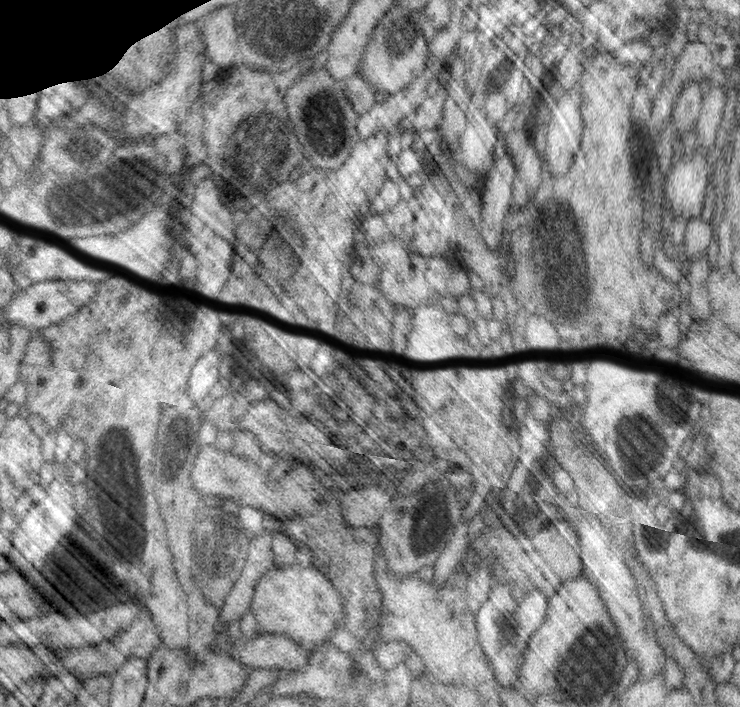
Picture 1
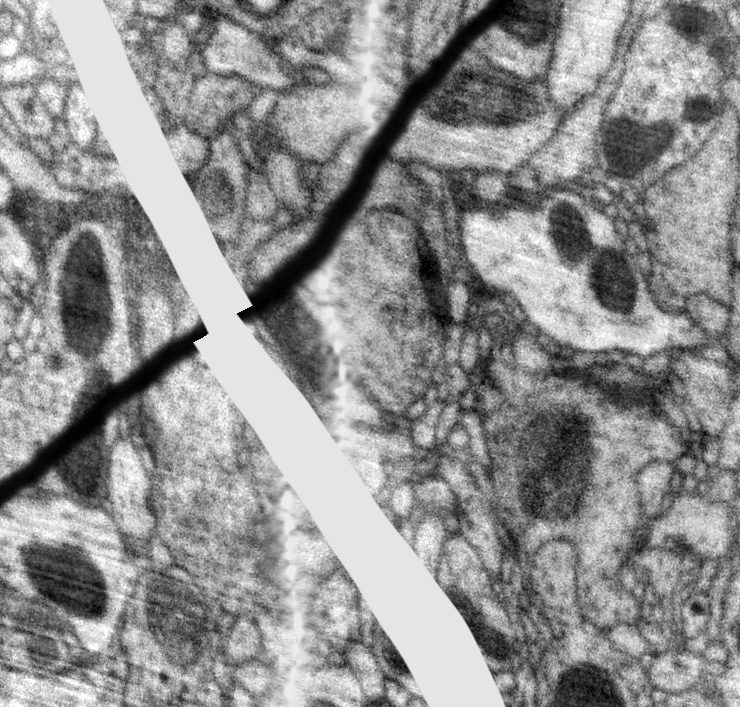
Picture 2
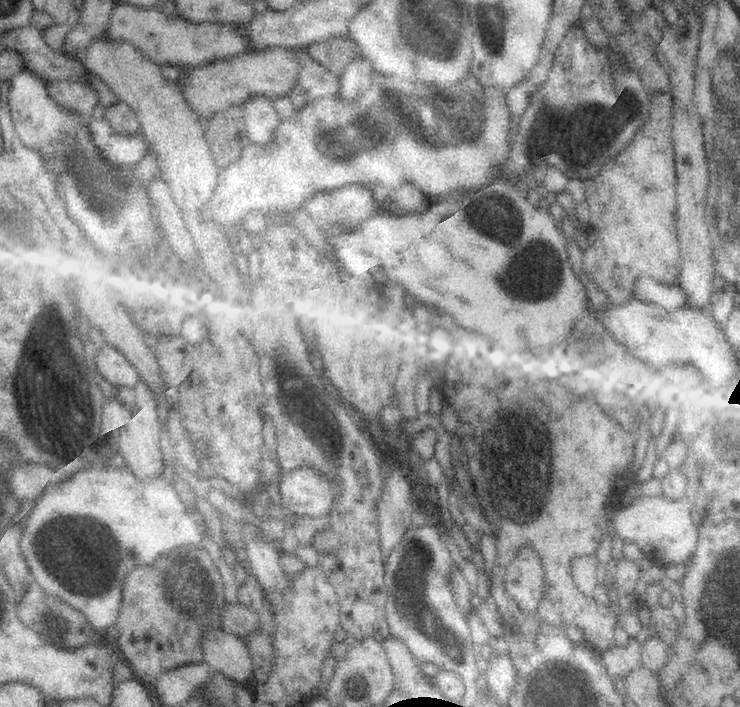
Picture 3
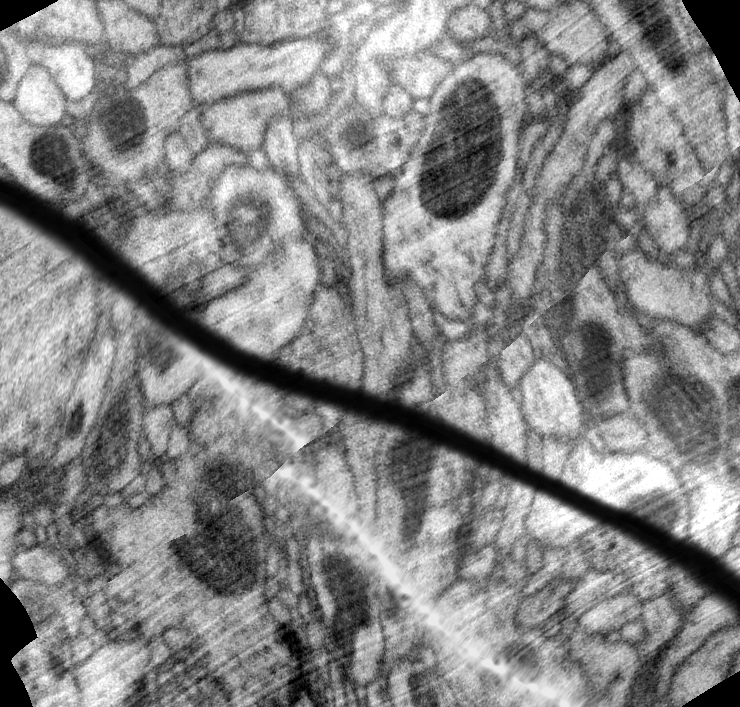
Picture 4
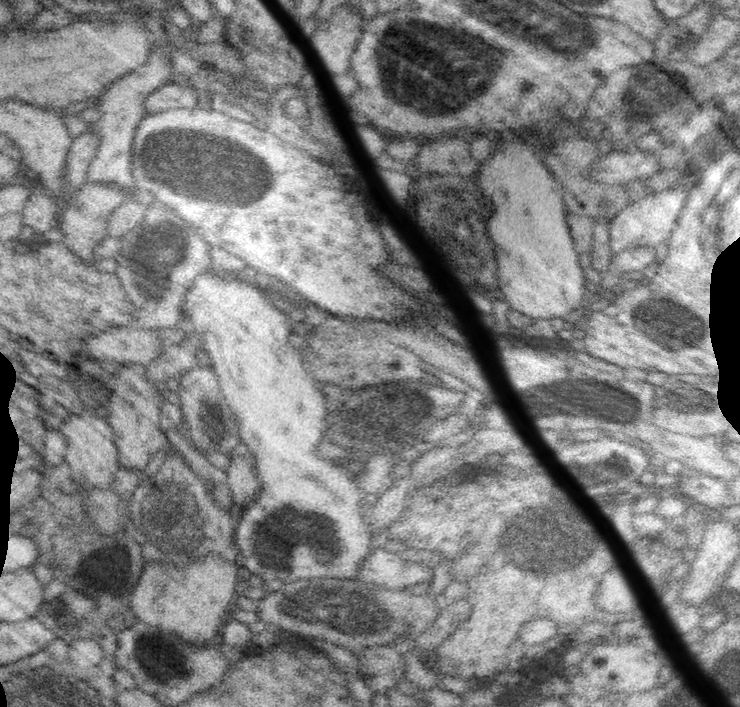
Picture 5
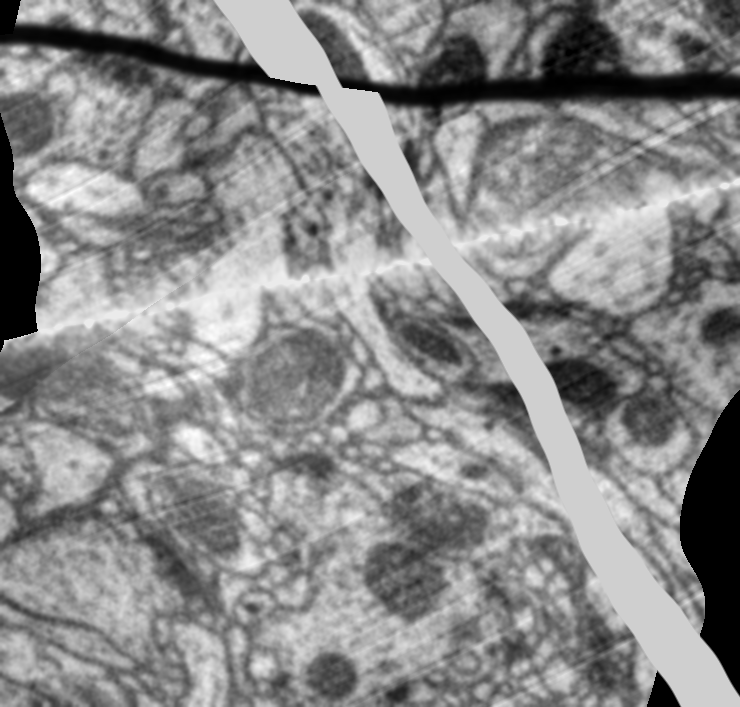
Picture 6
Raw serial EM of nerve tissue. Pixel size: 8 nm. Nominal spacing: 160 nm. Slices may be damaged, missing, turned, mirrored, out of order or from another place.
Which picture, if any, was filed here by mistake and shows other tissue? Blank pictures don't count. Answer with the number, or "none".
none

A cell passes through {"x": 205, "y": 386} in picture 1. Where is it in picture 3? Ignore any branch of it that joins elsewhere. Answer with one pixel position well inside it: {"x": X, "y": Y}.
{"x": 111, "y": 365}

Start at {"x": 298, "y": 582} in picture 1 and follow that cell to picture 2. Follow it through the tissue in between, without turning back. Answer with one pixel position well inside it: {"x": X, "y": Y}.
{"x": 311, "y": 122}

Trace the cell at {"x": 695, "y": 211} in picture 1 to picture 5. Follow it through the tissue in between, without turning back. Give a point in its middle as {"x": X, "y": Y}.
{"x": 624, "y": 669}

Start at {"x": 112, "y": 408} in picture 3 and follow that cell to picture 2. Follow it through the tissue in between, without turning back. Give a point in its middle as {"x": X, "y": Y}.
{"x": 129, "y": 483}

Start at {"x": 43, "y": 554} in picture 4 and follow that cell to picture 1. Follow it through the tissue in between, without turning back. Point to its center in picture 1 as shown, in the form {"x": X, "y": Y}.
{"x": 731, "y": 303}

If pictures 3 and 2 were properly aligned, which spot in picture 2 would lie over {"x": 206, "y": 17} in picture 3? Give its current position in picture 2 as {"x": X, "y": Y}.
{"x": 324, "y": 47}

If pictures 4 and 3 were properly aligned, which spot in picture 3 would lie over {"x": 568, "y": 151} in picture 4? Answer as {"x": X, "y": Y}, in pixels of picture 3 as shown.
{"x": 2, "y": 227}

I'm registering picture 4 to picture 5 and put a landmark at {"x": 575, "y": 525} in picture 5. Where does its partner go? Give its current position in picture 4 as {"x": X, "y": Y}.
{"x": 228, "y": 562}

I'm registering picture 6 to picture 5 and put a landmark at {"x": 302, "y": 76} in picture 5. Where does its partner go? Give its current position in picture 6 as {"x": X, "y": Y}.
{"x": 436, "y": 23}

